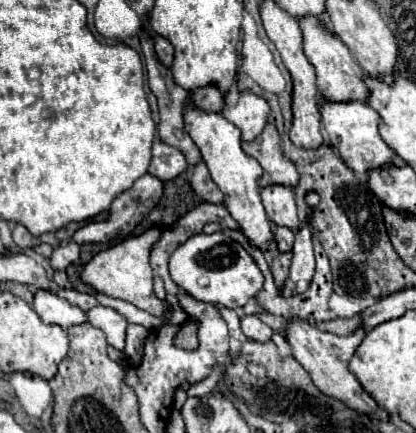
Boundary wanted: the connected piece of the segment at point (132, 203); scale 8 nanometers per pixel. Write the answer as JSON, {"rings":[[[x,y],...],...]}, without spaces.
{"rings":[[[151,174],[141,176],[141,178],[133,184],[133,188],[121,192],[121,194],[113,200],[113,204],[111,204],[111,208],[109,208],[109,214],[111,214],[109,220],[85,224],[83,228],[79,228],[79,230],[73,234],[71,240],[77,242],[77,244],[89,244],[89,242],[109,242],[109,240],[113,240],[113,238],[117,238],[117,236],[127,236],[127,234],[131,234],[133,228],[155,208],[155,204],[157,204],[159,198],[161,198],[161,192],[163,192],[163,182],[161,182],[159,178],[155,178],[155,176],[151,176]]]}

